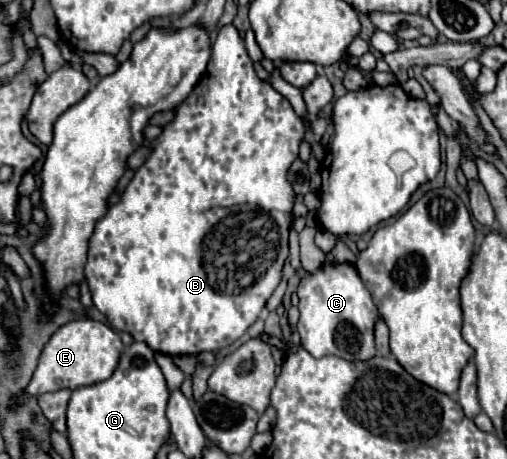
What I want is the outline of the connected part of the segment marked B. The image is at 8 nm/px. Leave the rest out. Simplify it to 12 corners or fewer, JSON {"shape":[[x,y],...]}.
{"shape":[[220,28],[94,226],[122,332],[220,350],[288,256],[302,118]]}

